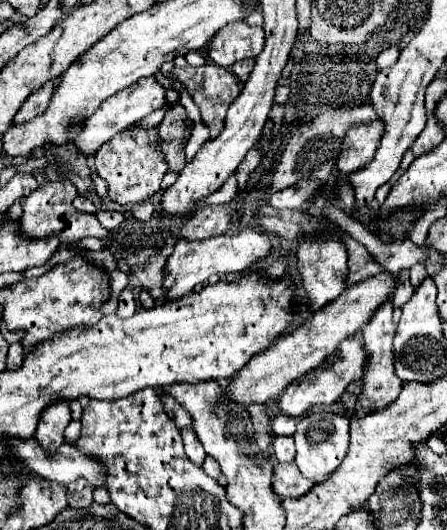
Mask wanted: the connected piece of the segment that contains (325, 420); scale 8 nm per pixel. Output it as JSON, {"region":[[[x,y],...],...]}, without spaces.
{"region":[[[319,412],[309,418],[303,418],[297,424],[297,432],[293,434],[297,446],[295,464],[305,474],[305,478],[321,482],[325,480],[325,476],[329,476],[329,472],[333,472],[333,468],[343,462],[345,452],[349,448],[349,424],[351,418],[341,412]]]}

